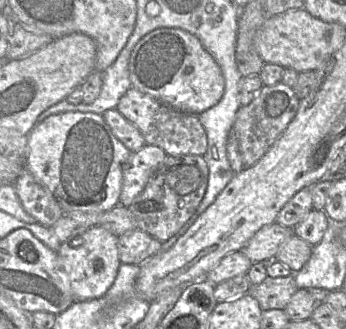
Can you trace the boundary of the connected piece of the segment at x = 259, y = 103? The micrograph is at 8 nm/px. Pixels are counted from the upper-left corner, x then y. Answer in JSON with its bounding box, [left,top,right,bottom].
[233,82,300,168]

